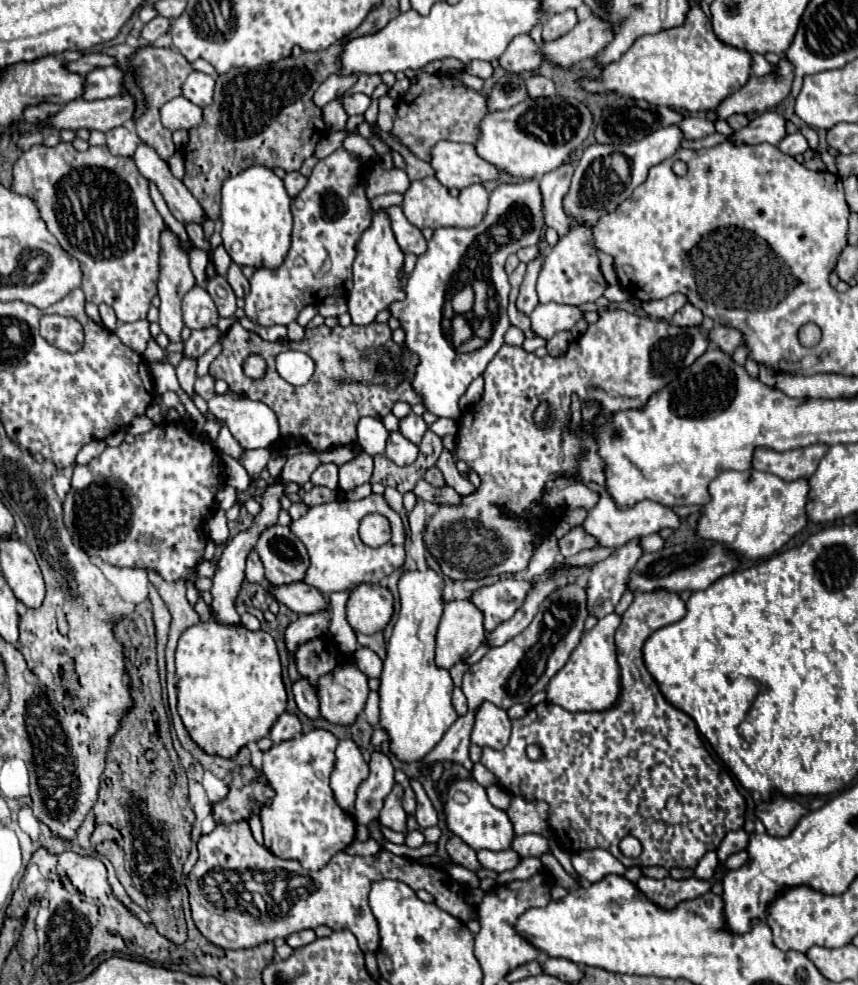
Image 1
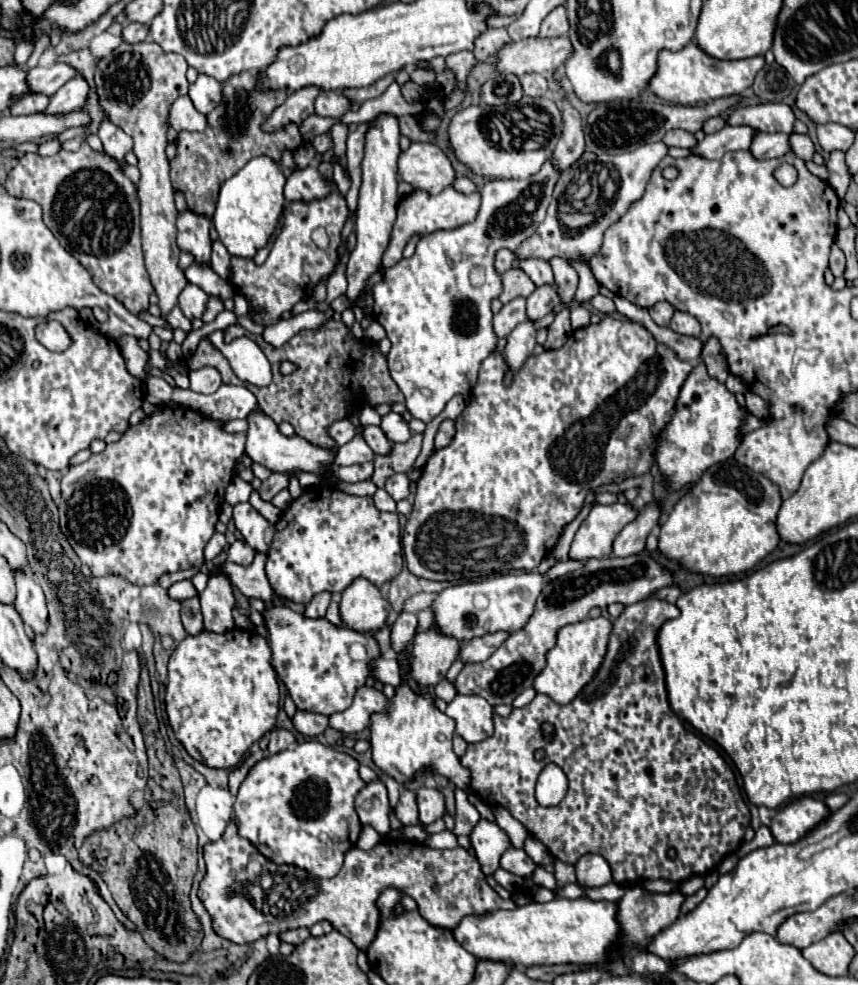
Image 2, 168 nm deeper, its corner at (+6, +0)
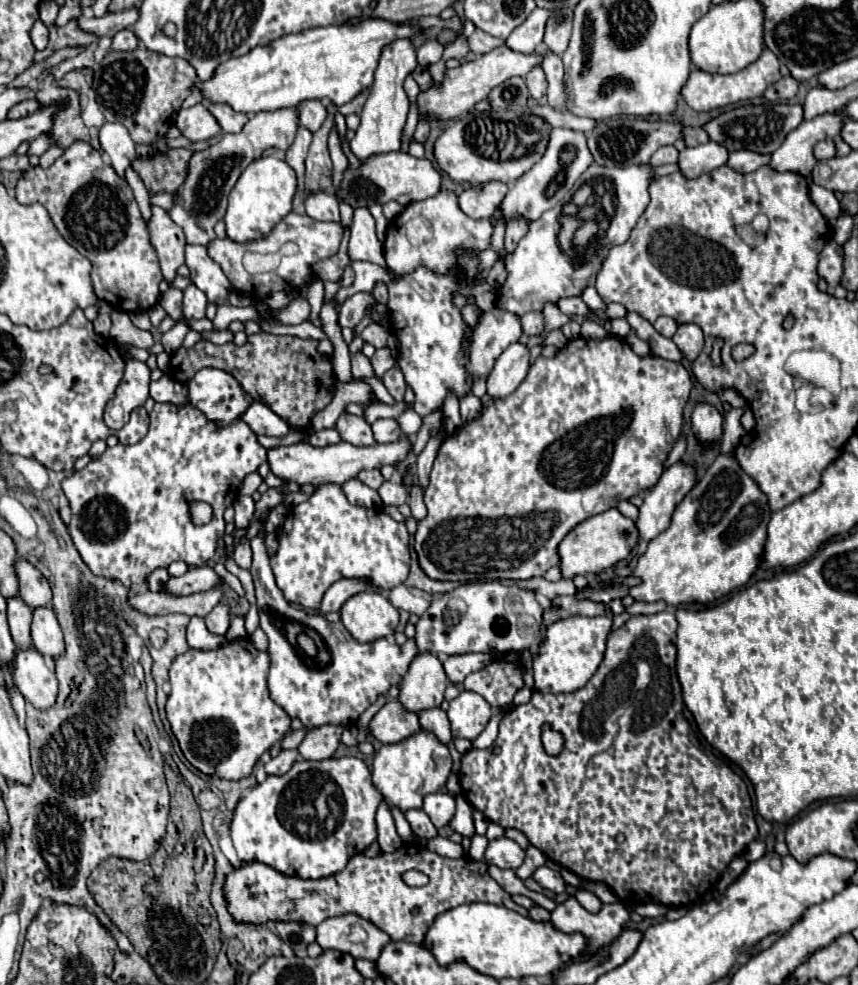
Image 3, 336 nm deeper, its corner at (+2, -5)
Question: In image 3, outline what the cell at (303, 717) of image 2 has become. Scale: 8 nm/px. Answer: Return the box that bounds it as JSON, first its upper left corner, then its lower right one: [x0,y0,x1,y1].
[298,727,344,761]

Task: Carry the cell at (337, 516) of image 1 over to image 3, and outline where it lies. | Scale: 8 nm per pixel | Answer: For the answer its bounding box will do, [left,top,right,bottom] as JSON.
[270,483,410,609]

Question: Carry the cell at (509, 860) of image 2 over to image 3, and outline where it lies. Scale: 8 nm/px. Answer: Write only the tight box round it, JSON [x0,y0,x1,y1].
[532,867,566,893]

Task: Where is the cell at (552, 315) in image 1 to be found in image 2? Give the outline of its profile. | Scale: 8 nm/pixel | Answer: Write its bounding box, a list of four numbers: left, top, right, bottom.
[504,320,536,384]

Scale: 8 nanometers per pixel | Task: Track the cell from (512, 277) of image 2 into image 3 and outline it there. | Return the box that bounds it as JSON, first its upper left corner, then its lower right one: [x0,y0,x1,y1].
[542,303,570,333]

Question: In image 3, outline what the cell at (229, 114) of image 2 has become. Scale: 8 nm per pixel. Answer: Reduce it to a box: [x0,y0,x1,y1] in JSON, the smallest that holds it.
[132,149,190,195]

